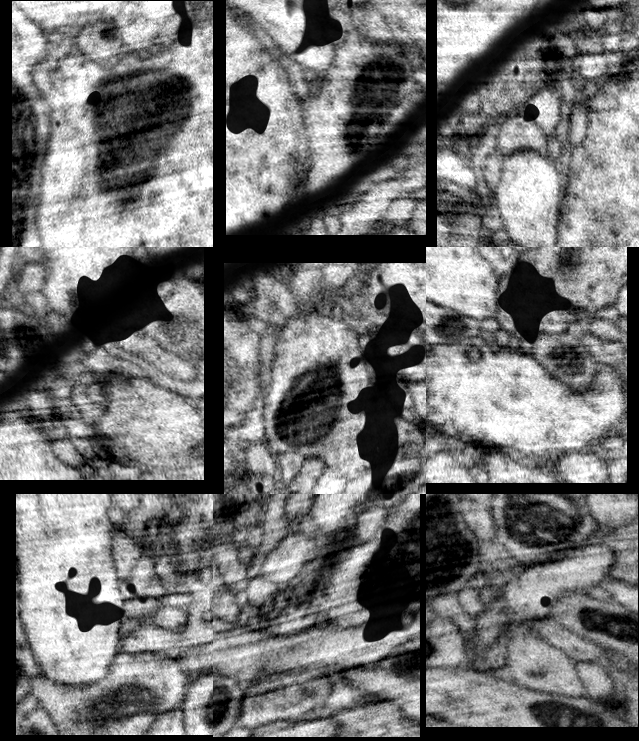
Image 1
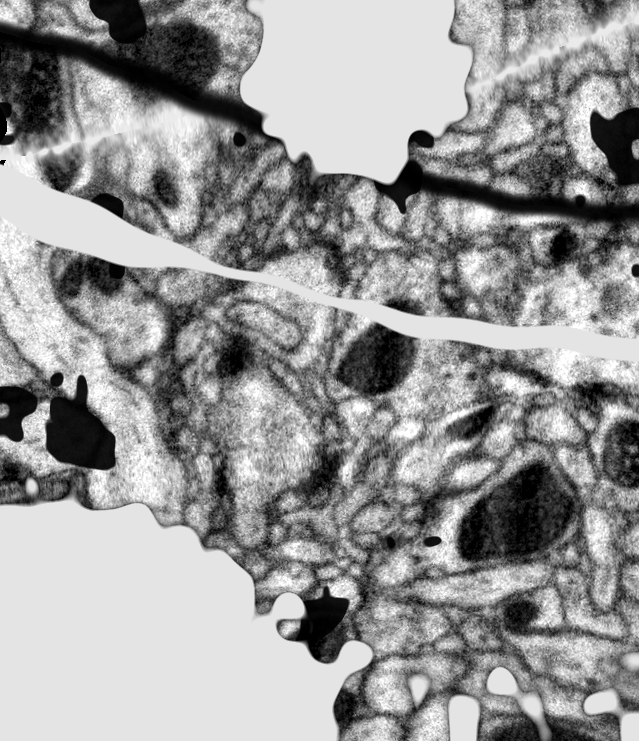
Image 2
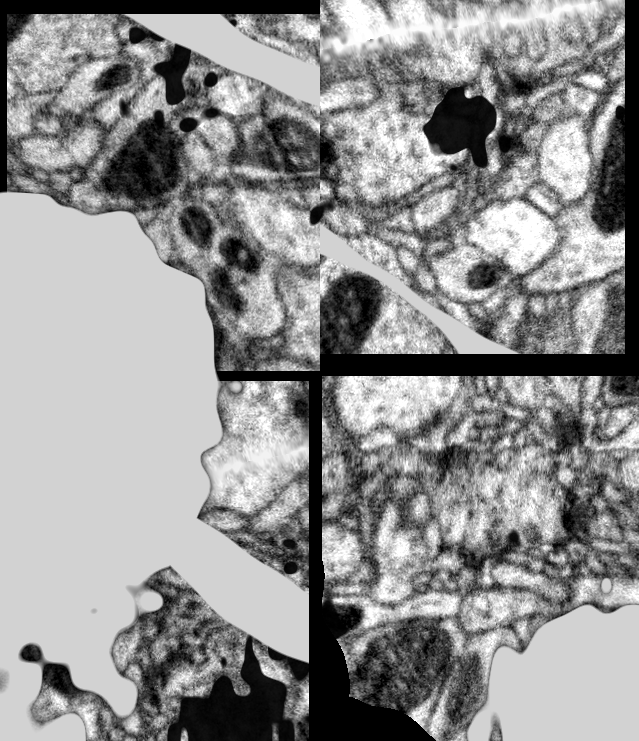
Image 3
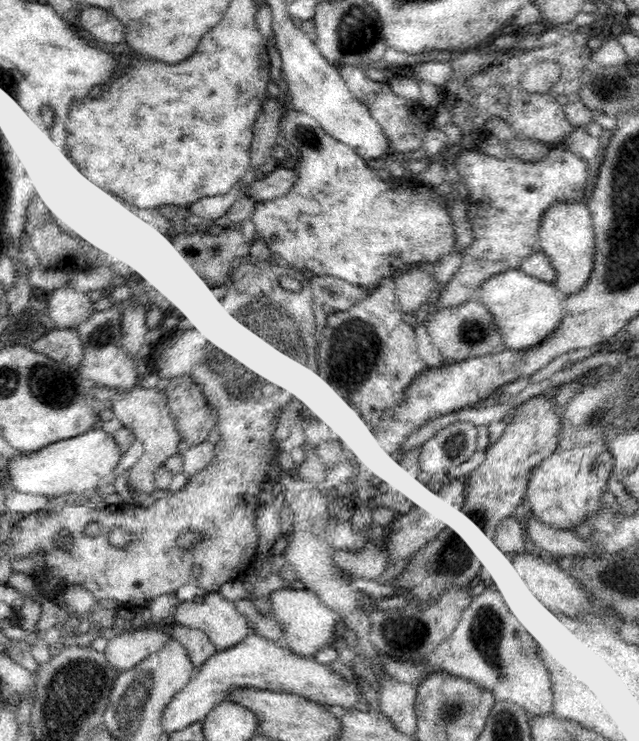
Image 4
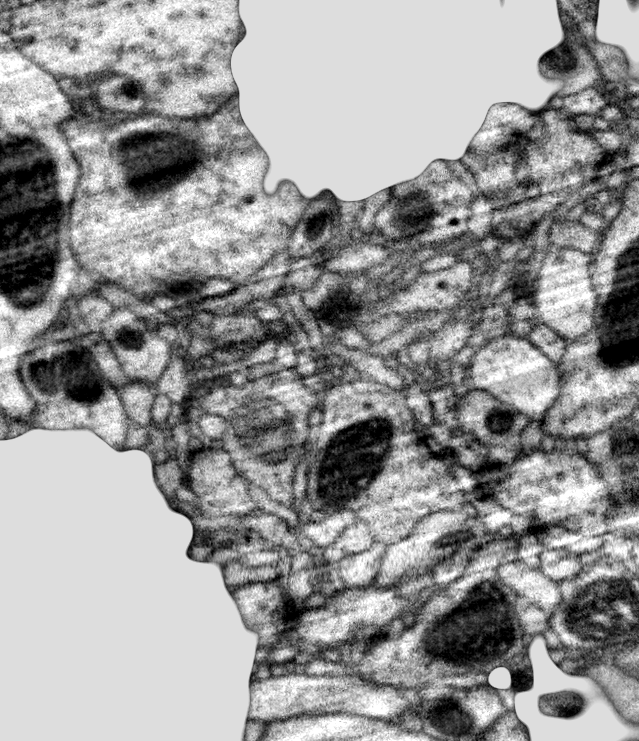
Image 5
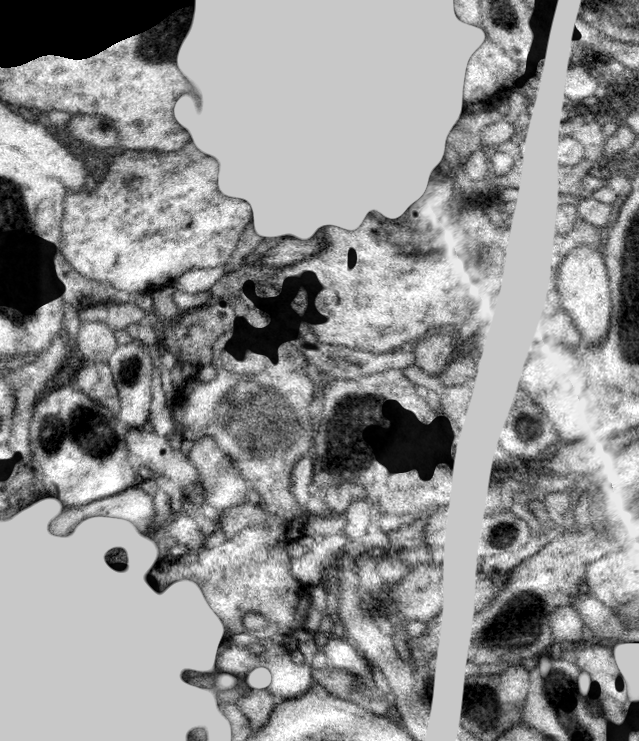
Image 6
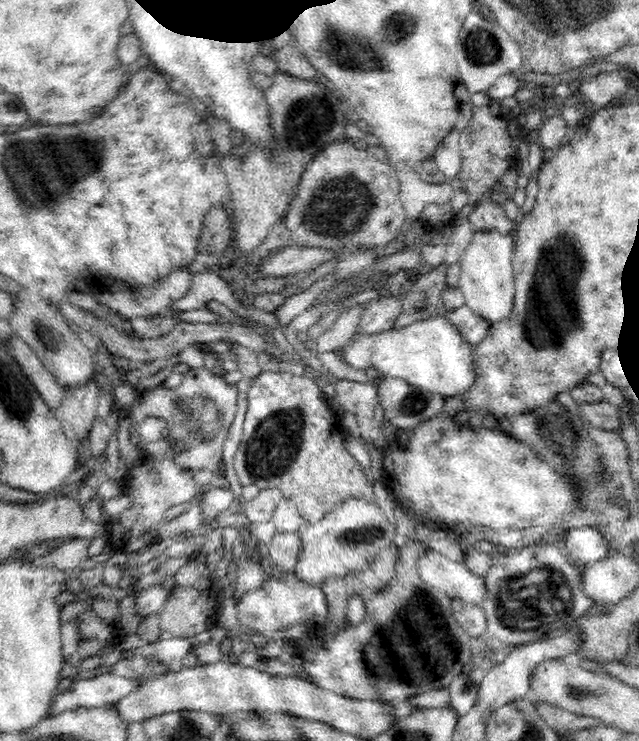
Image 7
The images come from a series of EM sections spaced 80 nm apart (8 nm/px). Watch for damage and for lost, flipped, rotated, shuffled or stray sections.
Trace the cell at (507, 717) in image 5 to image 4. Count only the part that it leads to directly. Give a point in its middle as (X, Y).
(450, 715)

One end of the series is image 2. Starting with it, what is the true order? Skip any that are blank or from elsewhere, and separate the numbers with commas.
2, 1, 7, 5, 3, 6, 4

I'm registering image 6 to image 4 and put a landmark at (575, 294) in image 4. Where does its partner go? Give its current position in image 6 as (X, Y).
(598, 364)

